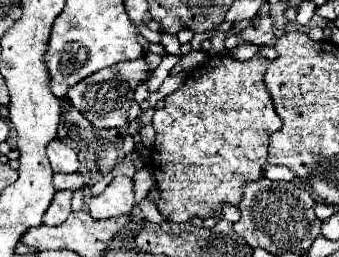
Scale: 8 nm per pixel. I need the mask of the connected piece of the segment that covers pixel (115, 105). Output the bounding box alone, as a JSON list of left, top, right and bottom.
[68,57,150,129]

